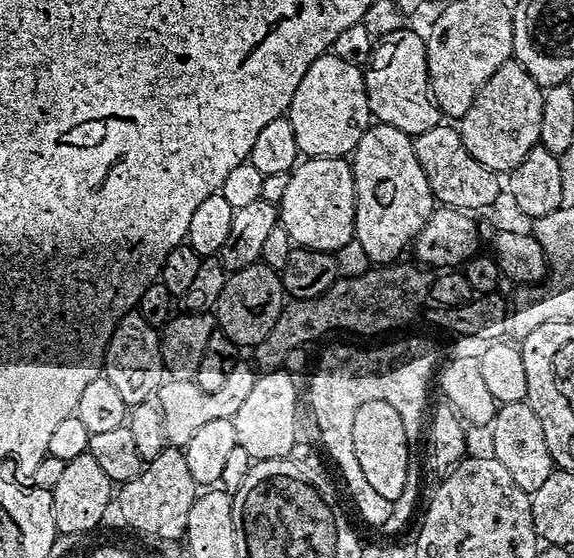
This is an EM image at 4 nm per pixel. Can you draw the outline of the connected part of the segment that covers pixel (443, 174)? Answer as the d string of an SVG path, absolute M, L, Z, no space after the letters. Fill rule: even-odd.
M454 125L434 126L429 128L429 132L414 135L413 141L417 164L421 164L421 172L425 172L425 180L429 180L429 188L439 206L476 212L475 210L483 210L498 200L500 175L485 168L481 160L473 160L473 156L469 156L469 148L461 144L461 136Z

